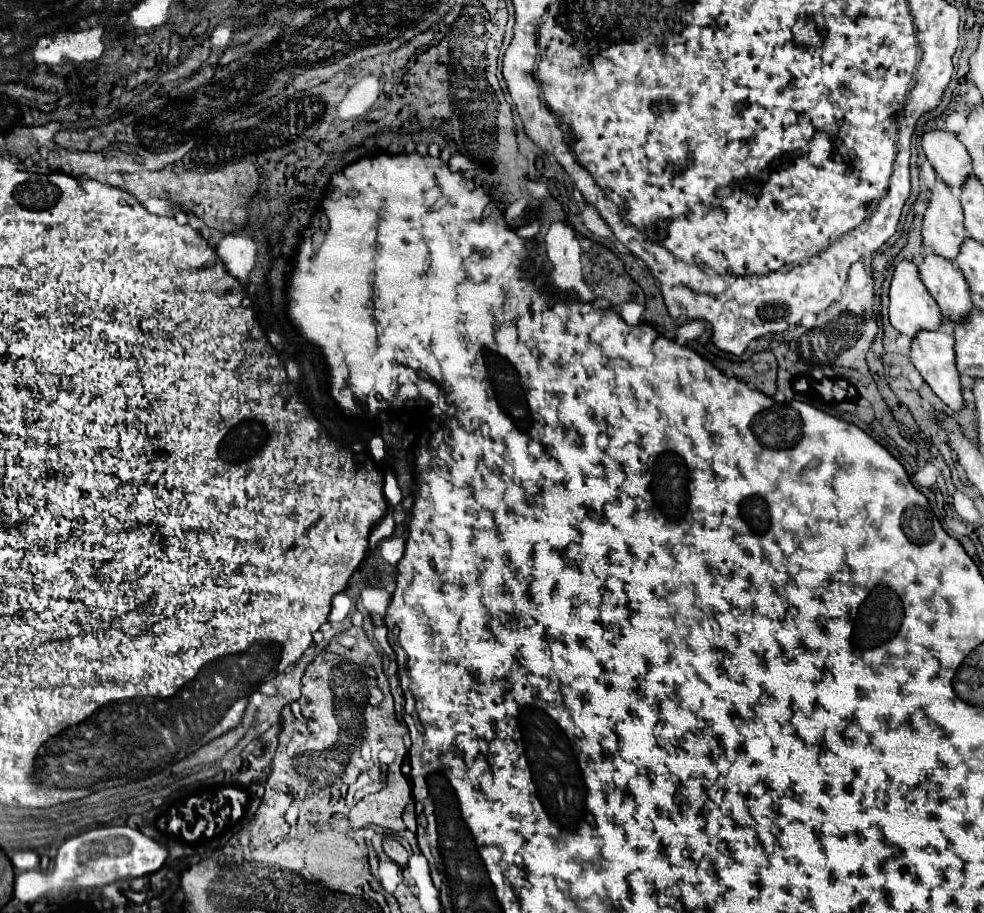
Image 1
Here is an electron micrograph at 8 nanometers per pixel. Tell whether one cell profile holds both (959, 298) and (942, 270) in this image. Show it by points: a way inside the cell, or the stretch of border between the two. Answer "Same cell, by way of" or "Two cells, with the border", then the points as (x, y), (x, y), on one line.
Same cell, by way of (953, 284)

